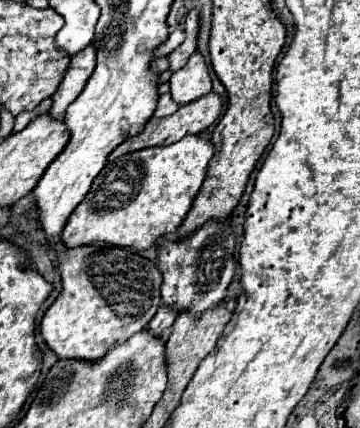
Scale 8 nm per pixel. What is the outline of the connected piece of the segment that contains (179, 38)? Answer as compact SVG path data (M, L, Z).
M182 29L172 31L172 33L170 33L170 37L168 37L168 41L166 41L166 45L162 45L162 47L154 53L154 57L158 57L158 59L160 59L160 57L170 55L170 53L172 53L172 51L174 51L182 41L184 41L184 37L186 37L186 35L184 35L184 31L182 31Z

